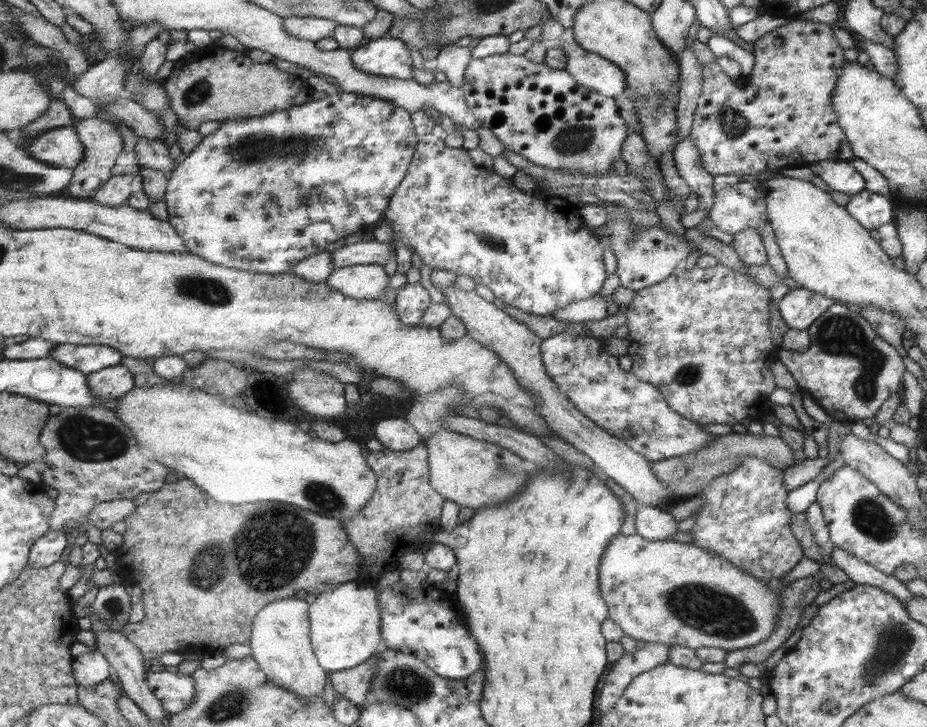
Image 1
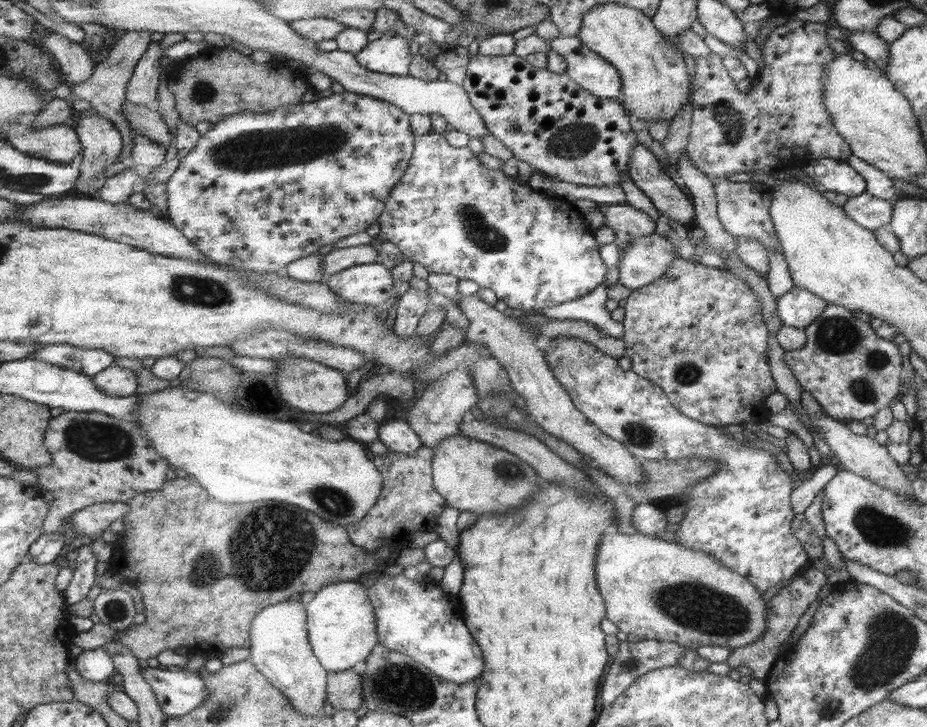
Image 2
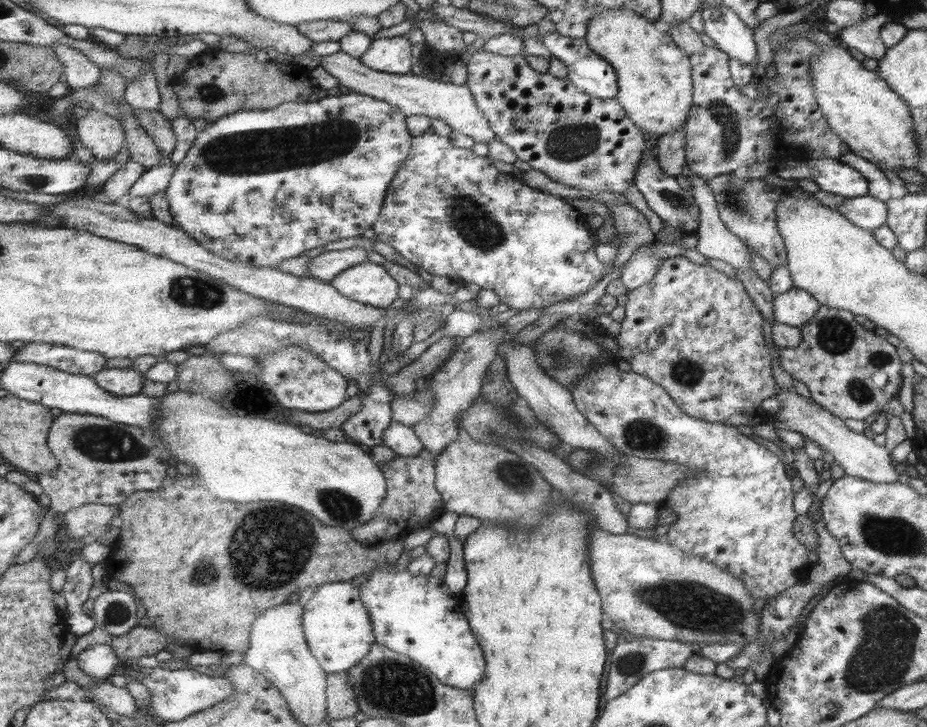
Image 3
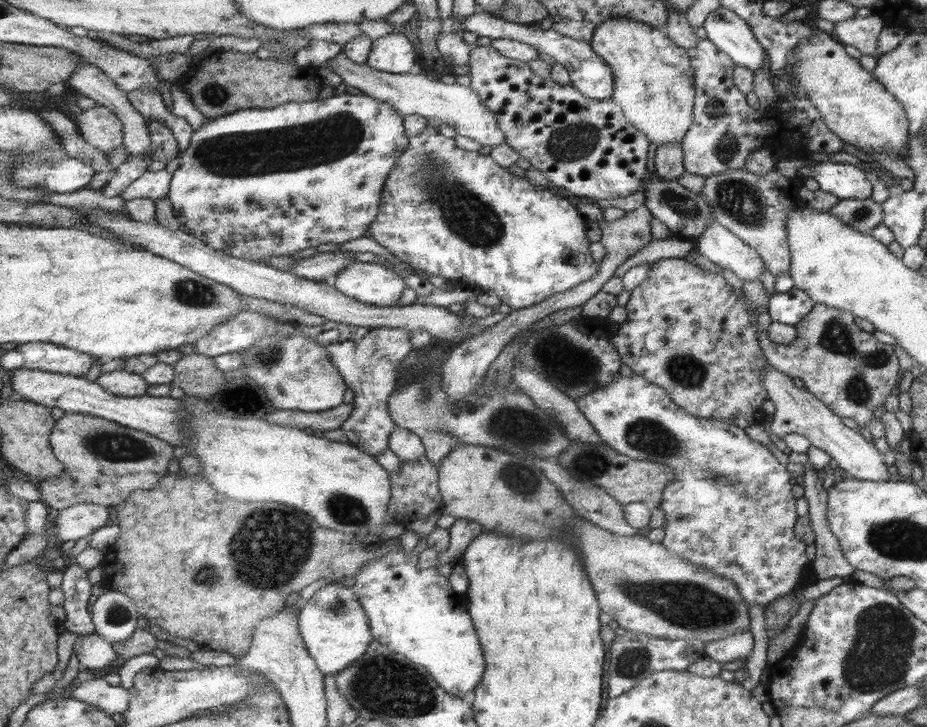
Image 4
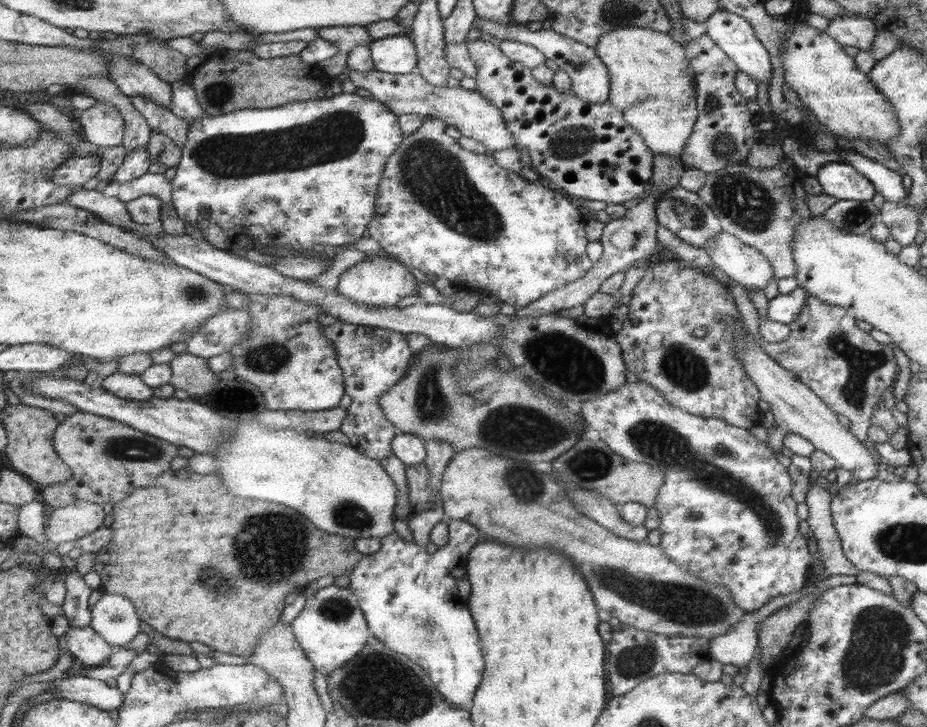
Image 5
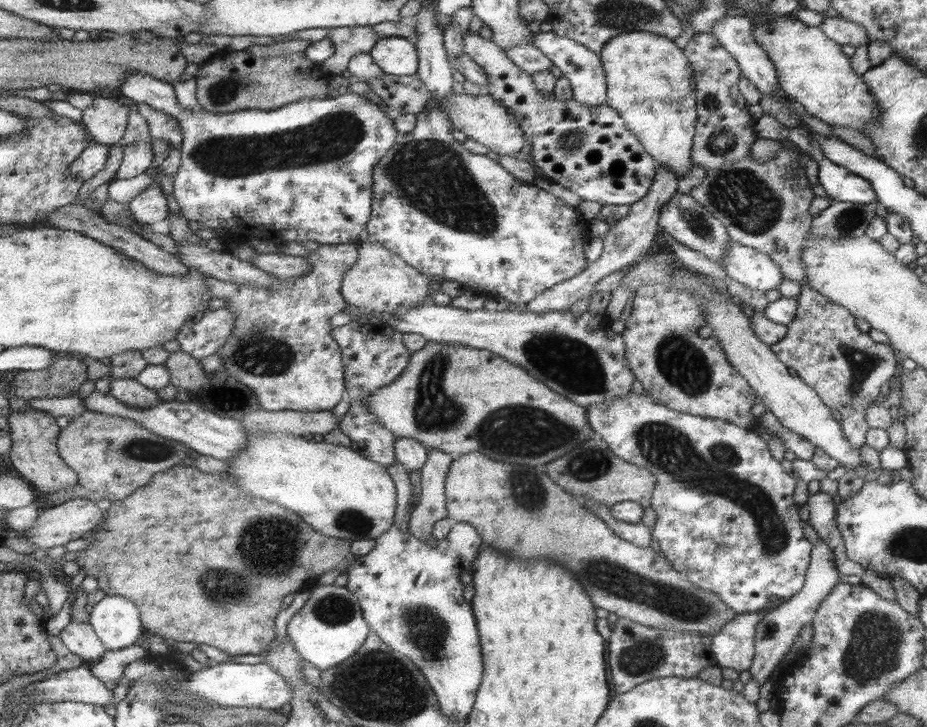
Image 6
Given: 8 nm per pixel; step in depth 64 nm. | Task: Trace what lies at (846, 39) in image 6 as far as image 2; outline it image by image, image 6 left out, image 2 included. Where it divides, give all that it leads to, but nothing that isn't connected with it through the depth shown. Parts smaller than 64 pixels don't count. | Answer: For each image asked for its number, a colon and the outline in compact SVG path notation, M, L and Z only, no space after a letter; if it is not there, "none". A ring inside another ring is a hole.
2: M851 30L845 32L847 46L853 52L861 52L863 60L871 60L883 72L889 68L889 44L875 36L873 30Z
3: M883 12L871 14L861 24L855 24L849 28L839 28L835 42L841 44L843 48L853 48L853 50L861 52L863 56L879 62L879 60L883 60L883 56L887 52L887 46L883 44L881 36L879 36L879 30L885 22L889 22L887 14L883 14Z
4: M861 14L851 20L835 24L835 30L831 36L841 44L841 46L853 46L861 54L867 56L879 56L879 36L881 30L885 28L885 20L875 14Z
5: M845 14L841 18L829 20L829 26L825 32L843 46L853 46L853 48L867 50L867 52L871 50L873 40L879 34L873 20L853 18L853 16L845 16Z

